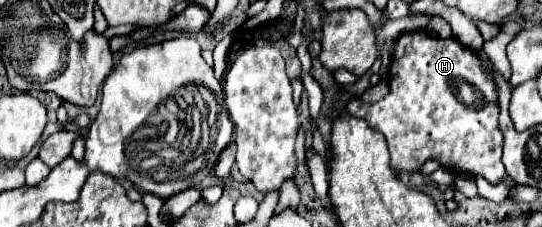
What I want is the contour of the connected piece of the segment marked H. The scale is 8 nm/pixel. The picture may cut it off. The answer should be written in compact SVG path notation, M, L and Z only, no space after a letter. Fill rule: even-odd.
M410 31L398 37L392 63L390 63L390 91L384 99L374 105L364 103L362 99L348 101L348 113L364 119L372 129L380 131L392 153L392 169L398 173L402 171L418 171L426 159L440 161L442 167L448 167L454 173L468 173L468 175L484 175L490 183L498 183L506 177L506 169L502 163L502 133L498 129L498 99L496 99L496 85L492 77L482 71L480 59L468 51L462 43L452 39L432 37L428 33ZM468 83L478 95L482 95L480 103L464 105L456 95L458 87Z

